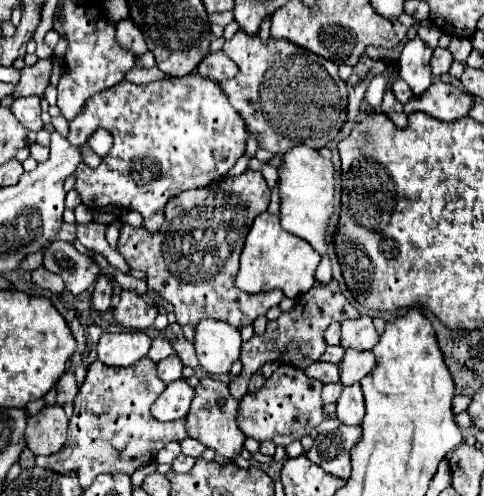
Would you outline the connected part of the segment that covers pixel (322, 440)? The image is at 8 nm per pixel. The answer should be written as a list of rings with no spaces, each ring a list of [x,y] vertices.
[[[339,426],[315,436],[313,448],[305,454],[325,472],[347,480],[351,476],[351,448],[361,440],[361,426]]]

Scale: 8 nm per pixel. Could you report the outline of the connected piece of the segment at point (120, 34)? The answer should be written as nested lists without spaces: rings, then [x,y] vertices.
[[[125,18],[121,22],[117,22],[117,42],[135,52],[137,56],[143,56],[147,52],[147,44],[145,38],[141,36],[141,30],[135,26],[135,22],[131,18]]]

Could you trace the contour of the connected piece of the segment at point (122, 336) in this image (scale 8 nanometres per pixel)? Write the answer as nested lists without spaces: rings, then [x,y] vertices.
[[[113,332],[101,334],[97,354],[103,364],[129,366],[141,360],[151,348],[151,338],[145,332]]]

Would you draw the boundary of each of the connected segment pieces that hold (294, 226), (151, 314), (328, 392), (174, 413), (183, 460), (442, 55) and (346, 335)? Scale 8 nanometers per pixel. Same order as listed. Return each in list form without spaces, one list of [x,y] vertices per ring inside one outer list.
[[[291,148],[283,156],[283,168],[279,168],[279,184],[281,184],[281,226],[307,240],[321,256],[321,264],[317,268],[317,280],[325,282],[331,280],[331,260],[327,254],[327,226],[333,216],[335,204],[335,168],[331,160],[325,160],[317,150],[313,148]]]
[[[123,290],[121,302],[115,308],[115,318],[121,326],[141,330],[149,328],[157,316],[157,308],[151,308],[143,302],[143,298],[135,290]]]
[[[331,382],[331,384],[325,384],[323,386],[323,400],[325,400],[325,404],[331,404],[331,402],[337,402],[337,396],[341,394],[341,388],[343,388],[343,384],[341,382]]]
[[[183,378],[167,384],[165,392],[155,400],[151,414],[161,422],[169,422],[169,420],[177,420],[177,418],[187,416],[193,392],[195,390]]]
[[[179,454],[177,460],[173,460],[173,470],[175,472],[189,472],[193,468],[193,464],[195,464],[195,458],[189,458],[185,454]]]
[[[435,48],[433,50],[433,58],[431,58],[431,70],[435,76],[441,76],[441,74],[447,74],[449,68],[453,64],[453,56],[449,50],[445,48]]]
[[[361,316],[357,320],[341,322],[341,346],[355,350],[371,350],[379,336],[371,322],[371,316]]]

